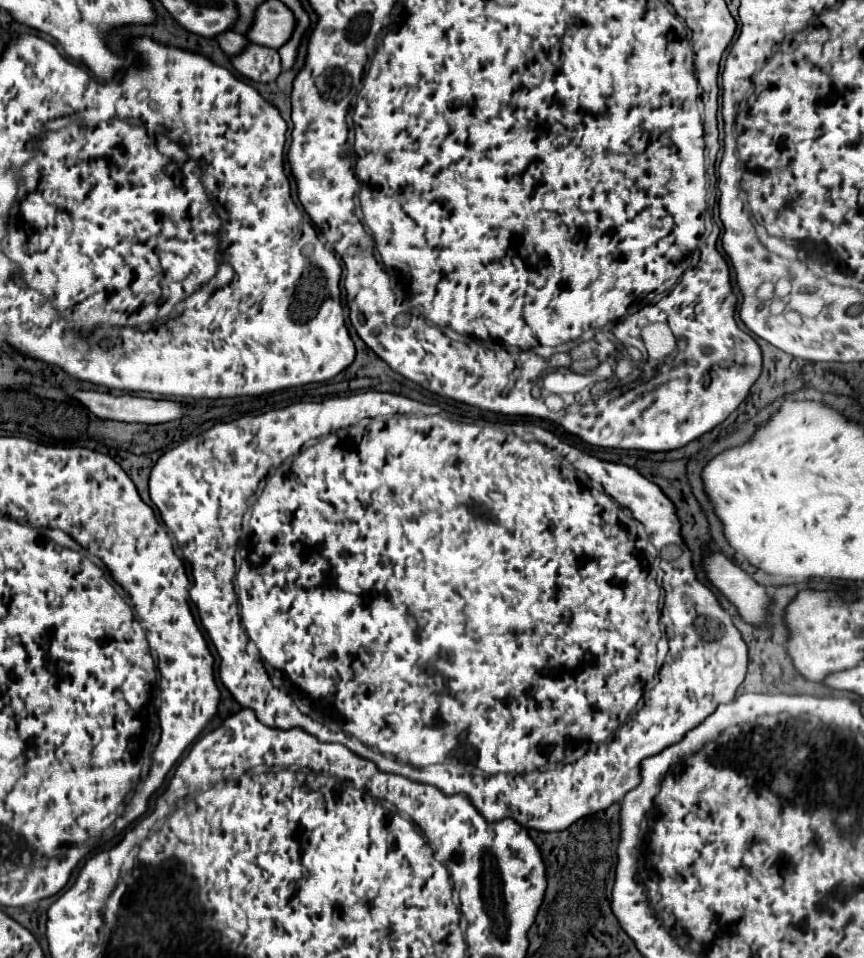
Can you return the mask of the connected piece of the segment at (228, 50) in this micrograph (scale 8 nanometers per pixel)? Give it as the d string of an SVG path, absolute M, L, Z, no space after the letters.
M223 31L221 35L215 35L215 41L219 43L219 47L225 55L235 55L249 43L243 35L233 33L233 31Z

